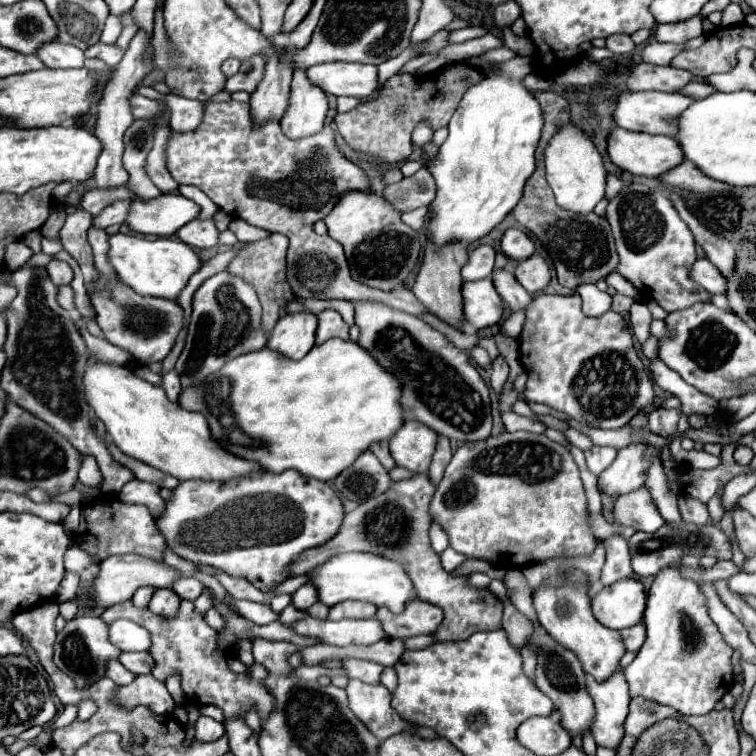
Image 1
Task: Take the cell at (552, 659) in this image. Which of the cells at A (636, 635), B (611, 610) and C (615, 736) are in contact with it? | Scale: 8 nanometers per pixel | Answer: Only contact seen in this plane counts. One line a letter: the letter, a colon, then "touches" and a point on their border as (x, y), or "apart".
A: apart
B: apart
C: touches (592, 701)

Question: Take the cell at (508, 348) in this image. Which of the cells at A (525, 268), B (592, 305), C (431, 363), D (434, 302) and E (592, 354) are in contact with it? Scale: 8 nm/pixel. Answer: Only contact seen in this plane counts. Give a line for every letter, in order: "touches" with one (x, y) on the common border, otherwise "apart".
A: apart
B: apart
C: apart
D: apart
E: touches (518, 357)

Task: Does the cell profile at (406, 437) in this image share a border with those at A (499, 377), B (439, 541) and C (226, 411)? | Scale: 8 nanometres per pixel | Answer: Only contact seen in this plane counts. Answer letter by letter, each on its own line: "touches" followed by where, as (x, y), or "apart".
A: apart
B: apart
C: touches (398, 428)

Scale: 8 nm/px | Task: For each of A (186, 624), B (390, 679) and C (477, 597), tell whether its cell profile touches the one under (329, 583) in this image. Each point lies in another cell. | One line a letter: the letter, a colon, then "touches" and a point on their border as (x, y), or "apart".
A: apart
B: apart
C: touches (372, 553)

